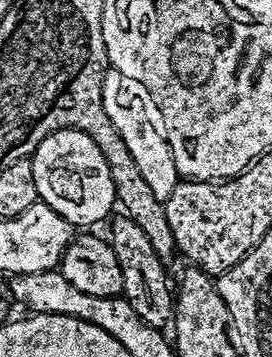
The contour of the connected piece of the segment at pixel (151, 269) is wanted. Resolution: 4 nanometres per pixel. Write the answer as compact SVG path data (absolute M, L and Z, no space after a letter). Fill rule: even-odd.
M126 215L116 216L110 222L111 237L109 244L117 255L117 263L121 263L123 272L122 296L127 302L149 323L149 327L170 330L175 323L175 306L177 304L176 294L173 292L173 281L167 278L168 266L161 263L157 251L153 251L153 243L149 243L149 238L145 236L145 231L133 223L133 219ZM116 220L116 221L115 221ZM115 221L115 222L114 222Z

